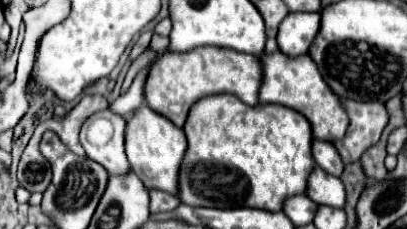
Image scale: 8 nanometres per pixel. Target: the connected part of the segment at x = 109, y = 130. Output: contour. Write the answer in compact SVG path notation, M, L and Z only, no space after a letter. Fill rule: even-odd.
M109 109L91 115L81 127L81 145L89 159L101 163L111 175L129 173L129 161L123 147L125 119Z

